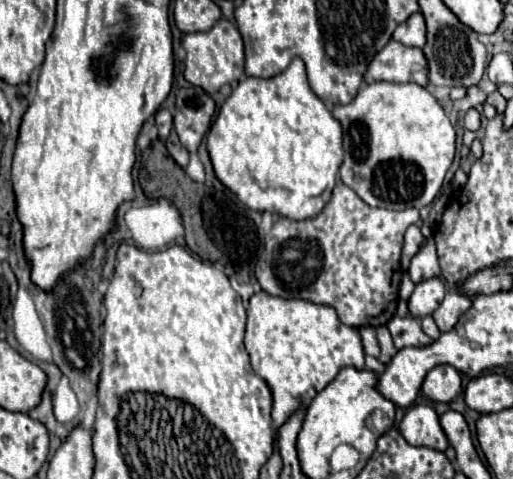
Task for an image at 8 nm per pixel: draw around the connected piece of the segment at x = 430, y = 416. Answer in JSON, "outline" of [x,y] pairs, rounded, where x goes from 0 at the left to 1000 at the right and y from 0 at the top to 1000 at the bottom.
{"outline":[[[801,846],[778,883],[778,900],[809,933],[840,933],[848,942],[871,942],[875,933],[856,871],[836,846]]]}

